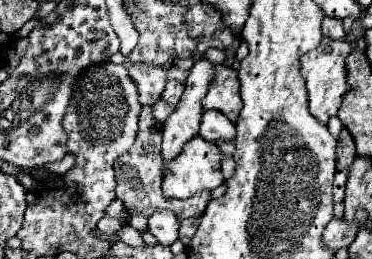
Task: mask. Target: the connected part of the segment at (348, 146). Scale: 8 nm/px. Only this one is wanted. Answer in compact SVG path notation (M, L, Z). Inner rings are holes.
M341 130L339 134L339 146L337 146L337 172L335 172L335 184L333 184L333 196L335 202L341 202L345 196L345 182L349 168L355 160L355 142L347 130Z

